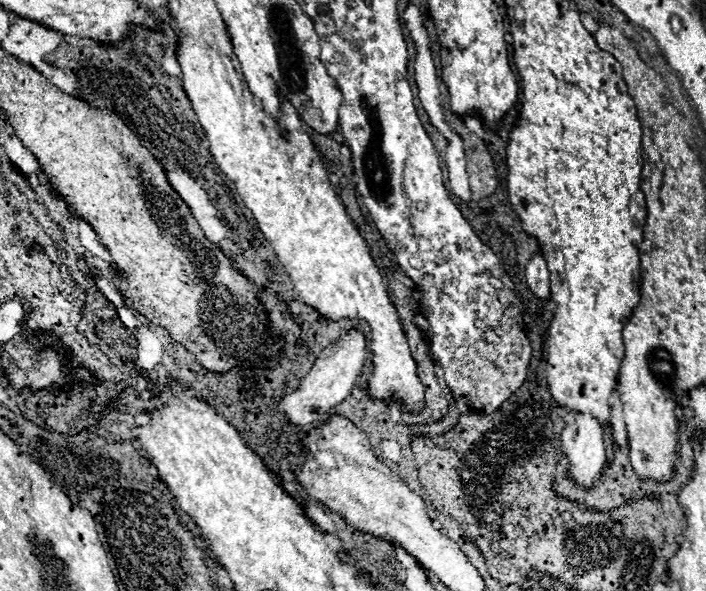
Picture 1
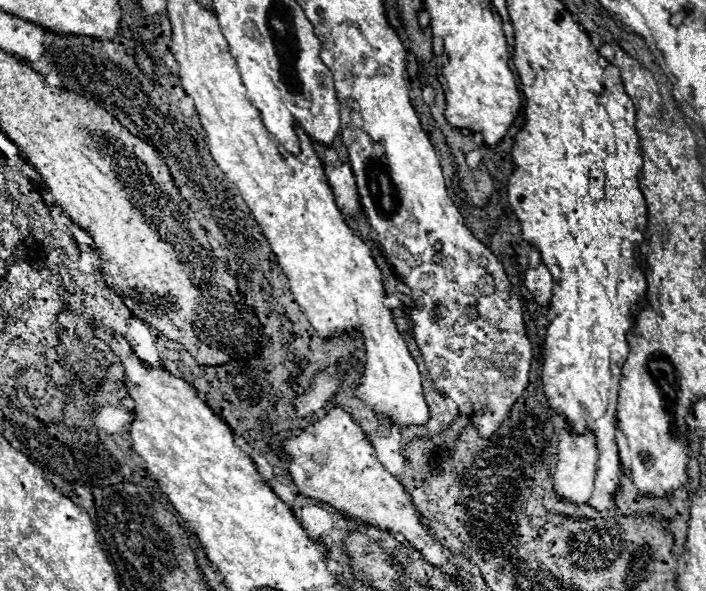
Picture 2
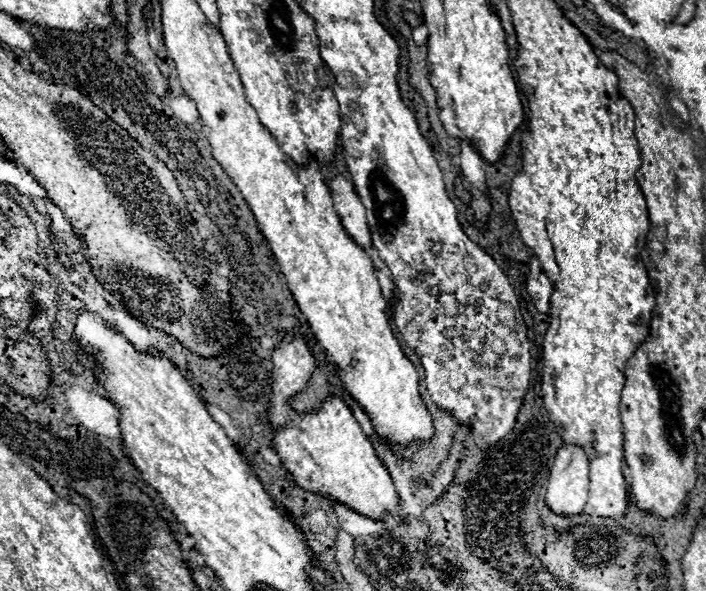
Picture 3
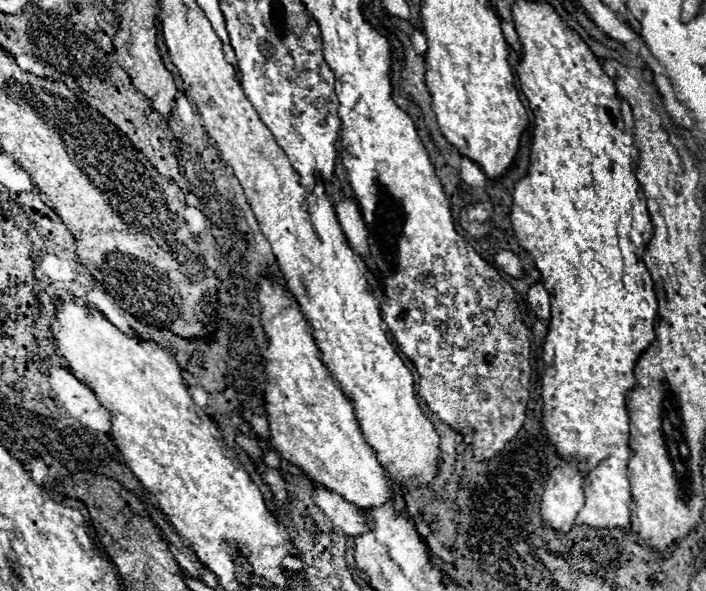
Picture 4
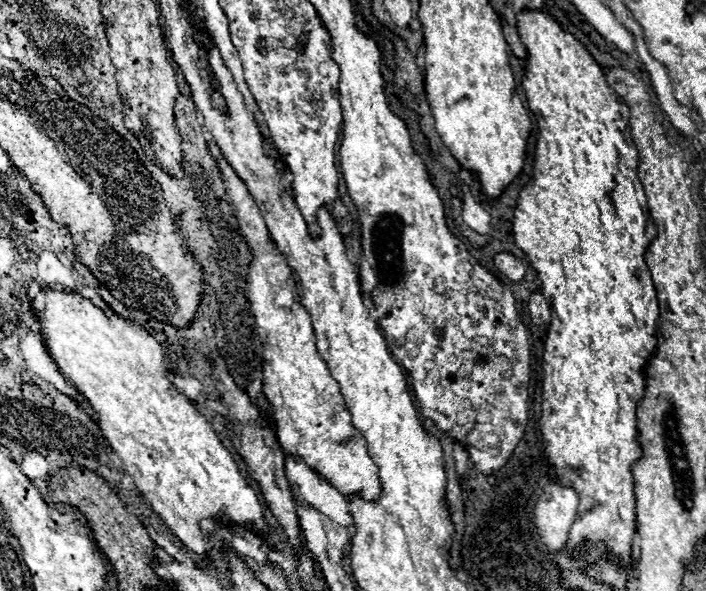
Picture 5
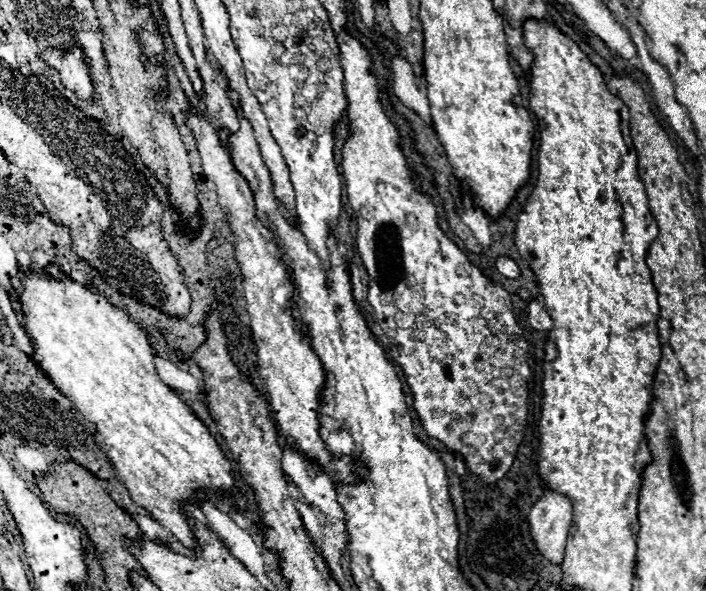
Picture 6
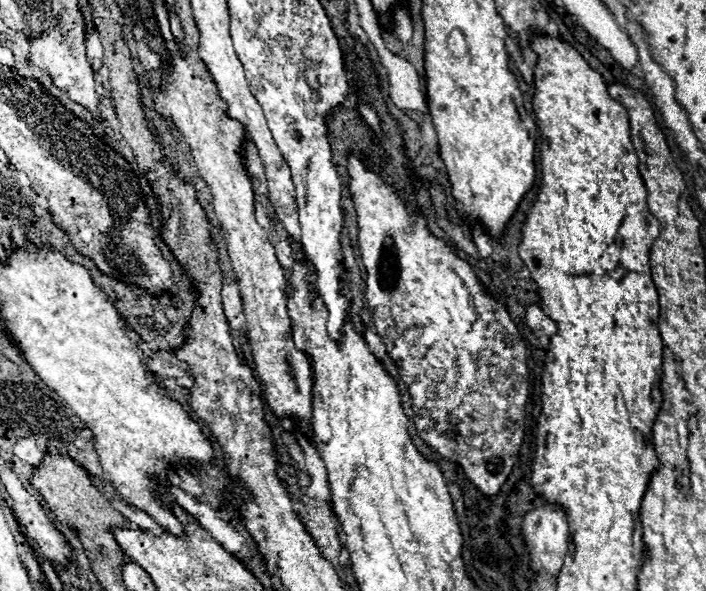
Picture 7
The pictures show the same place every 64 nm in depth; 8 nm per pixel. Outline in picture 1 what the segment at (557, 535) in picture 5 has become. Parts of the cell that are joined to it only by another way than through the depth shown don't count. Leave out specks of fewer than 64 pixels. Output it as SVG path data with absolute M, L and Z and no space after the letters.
M590 414L570 416L562 432L562 454L568 460L566 480L580 488L592 488L606 460L600 422Z

